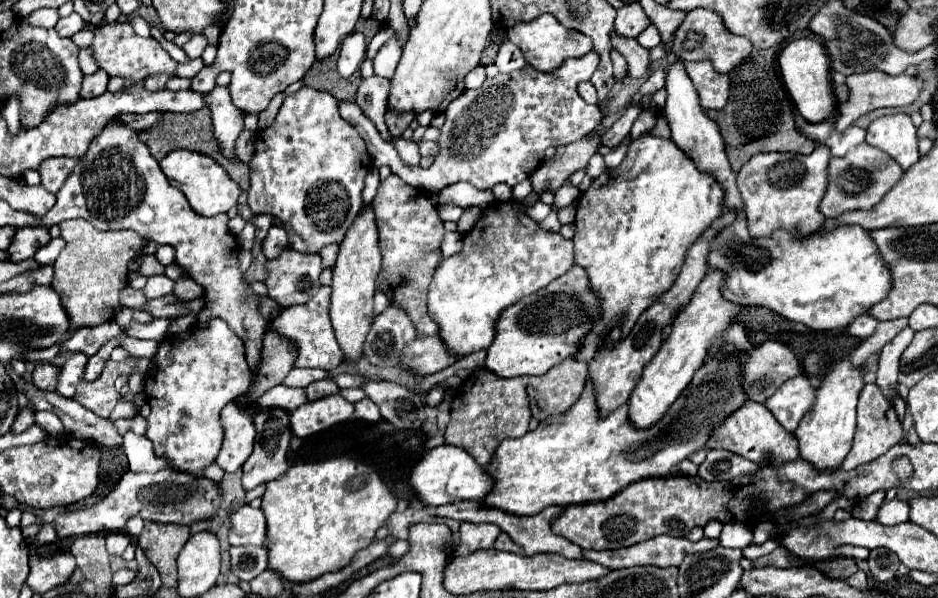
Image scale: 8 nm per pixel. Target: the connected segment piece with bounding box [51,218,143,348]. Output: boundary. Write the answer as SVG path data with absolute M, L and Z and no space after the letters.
M75 218L59 224L61 238L65 240L65 248L53 264L53 282L51 288L61 294L61 302L65 302L65 312L69 314L69 334L57 342L61 348L65 342L85 326L99 326L113 320L117 312L119 294L127 286L127 262L139 256L141 252L141 236L131 230L97 230L87 220Z

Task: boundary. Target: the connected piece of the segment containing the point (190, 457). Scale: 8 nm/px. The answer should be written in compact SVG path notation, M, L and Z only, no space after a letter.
M211 320L207 328L191 328L181 336L169 336L163 340L159 352L151 358L151 366L145 374L145 396L151 404L151 416L147 418L145 436L153 442L153 450L161 458L169 458L169 468L187 472L191 476L203 476L203 470L215 462L223 442L223 428L219 412L227 402L233 402L247 394L251 386L251 370L245 360L245 344L225 320Z

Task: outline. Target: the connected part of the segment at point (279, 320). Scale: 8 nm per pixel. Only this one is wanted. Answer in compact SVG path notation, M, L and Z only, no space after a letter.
M321 286L319 292L305 304L281 308L277 318L267 324L267 330L279 332L283 338L287 338L297 348L297 360L295 368L321 368L321 370L333 370L343 362L341 348L335 340L333 326L329 320L329 296L331 288Z

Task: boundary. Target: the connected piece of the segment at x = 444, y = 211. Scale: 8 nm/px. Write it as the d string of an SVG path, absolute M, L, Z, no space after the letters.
M441 204L439 206L439 218L443 220L443 222L447 222L447 220L453 220L453 222L457 222L459 220L459 216L461 216L461 208L459 206L453 206L453 204Z

